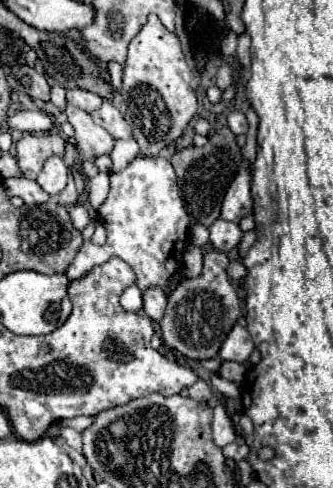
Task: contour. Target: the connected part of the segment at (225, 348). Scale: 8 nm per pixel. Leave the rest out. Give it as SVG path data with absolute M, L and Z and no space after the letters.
M236 324L220 348L220 358L234 360L234 362L246 362L250 358L252 350L254 350L252 336L248 334L246 328Z

